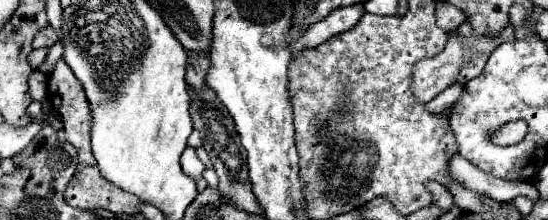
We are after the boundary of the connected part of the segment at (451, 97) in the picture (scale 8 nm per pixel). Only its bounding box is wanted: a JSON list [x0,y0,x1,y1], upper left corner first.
[426,83,464,113]

